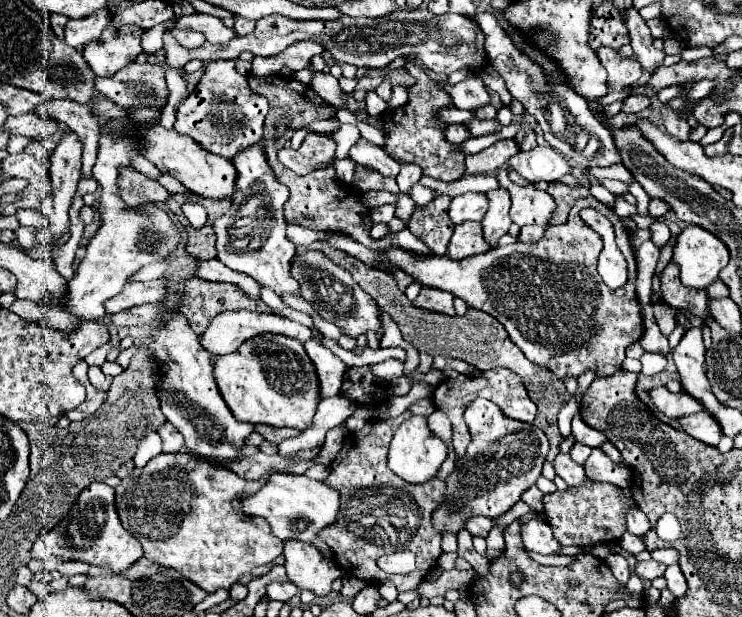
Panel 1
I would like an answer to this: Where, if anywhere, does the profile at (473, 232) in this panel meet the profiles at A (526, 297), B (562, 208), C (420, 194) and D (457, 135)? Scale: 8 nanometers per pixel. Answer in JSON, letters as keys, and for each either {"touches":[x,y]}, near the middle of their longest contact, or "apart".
{"A":{"touches":[467,256]},"B":"apart","C":"apart","D":"apart"}

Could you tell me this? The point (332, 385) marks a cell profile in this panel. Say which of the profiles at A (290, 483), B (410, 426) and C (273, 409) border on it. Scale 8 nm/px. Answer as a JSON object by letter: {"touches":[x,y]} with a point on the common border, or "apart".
{"A":"apart","B":"apart","C":{"touches":[314,368]}}

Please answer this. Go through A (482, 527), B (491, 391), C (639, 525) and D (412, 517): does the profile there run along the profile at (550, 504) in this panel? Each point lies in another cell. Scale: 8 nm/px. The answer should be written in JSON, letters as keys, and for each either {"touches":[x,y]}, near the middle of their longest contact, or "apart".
{"A":"apart","B":"apart","C":{"touches":[627,517]},"D":"apart"}

